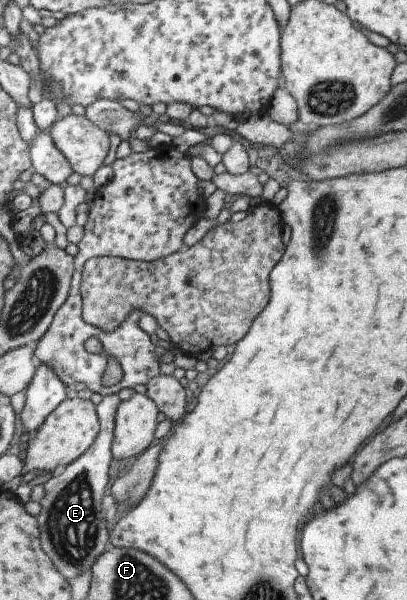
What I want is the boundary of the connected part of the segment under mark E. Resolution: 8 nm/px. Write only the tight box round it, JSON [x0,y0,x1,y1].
[38,393,120,581]

